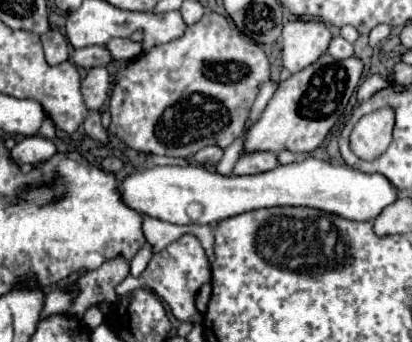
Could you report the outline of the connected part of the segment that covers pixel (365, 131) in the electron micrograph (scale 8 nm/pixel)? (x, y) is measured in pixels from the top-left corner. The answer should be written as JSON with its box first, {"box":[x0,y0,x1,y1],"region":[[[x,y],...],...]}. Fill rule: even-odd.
{"box":[351,109,393,161],"region":[[[381,109],[359,119],[351,133],[351,149],[365,161],[379,157],[391,143],[393,113],[391,109]]]}

